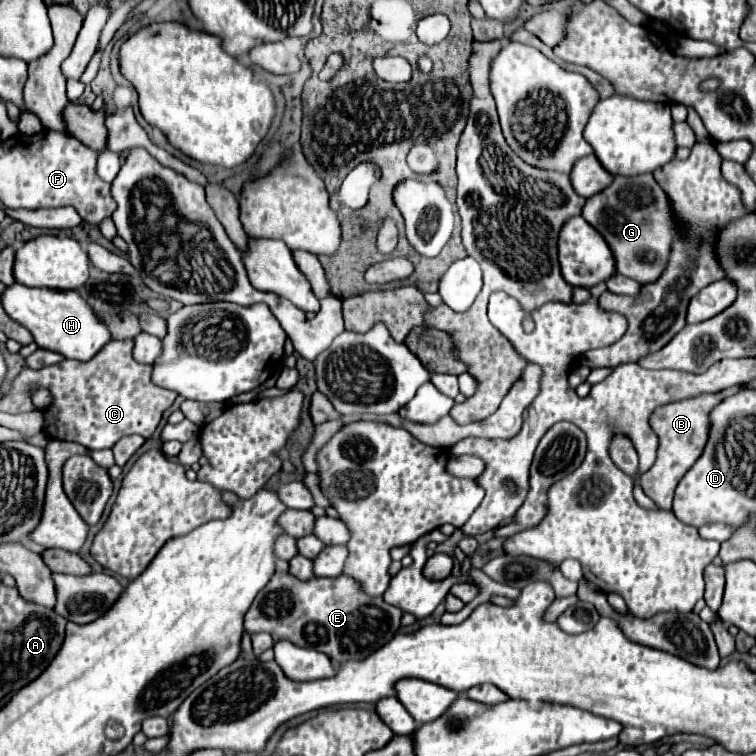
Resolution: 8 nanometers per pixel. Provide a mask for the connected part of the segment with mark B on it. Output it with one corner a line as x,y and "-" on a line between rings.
734,385
734,387
730,387
726,391
720,391
720,393
710,393
710,395
700,395
700,397
694,397
694,399
670,403
666,407
660,407
660,409
654,411
654,415
650,417
650,425
660,439
658,459
656,459
656,465
652,465
640,477
640,487
644,489
644,493
652,501
656,501
656,505
660,509
666,509
666,511
672,509
672,499
674,499
674,491
676,491
678,481
702,455
702,449
706,445
706,437
710,435
710,413
712,413
712,409
722,399
726,399
730,395
736,395
738,391
746,391
746,389
750,389
750,387
748,385

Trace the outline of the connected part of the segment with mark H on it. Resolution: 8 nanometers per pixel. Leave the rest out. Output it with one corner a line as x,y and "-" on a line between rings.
14,283
6,287
2,295
2,305
14,321
26,325
26,329
34,335
38,347
56,351
66,359
88,361
112,339
106,321
102,321
102,317
98,317
98,313
94,313
76,291
22,287
20,283

